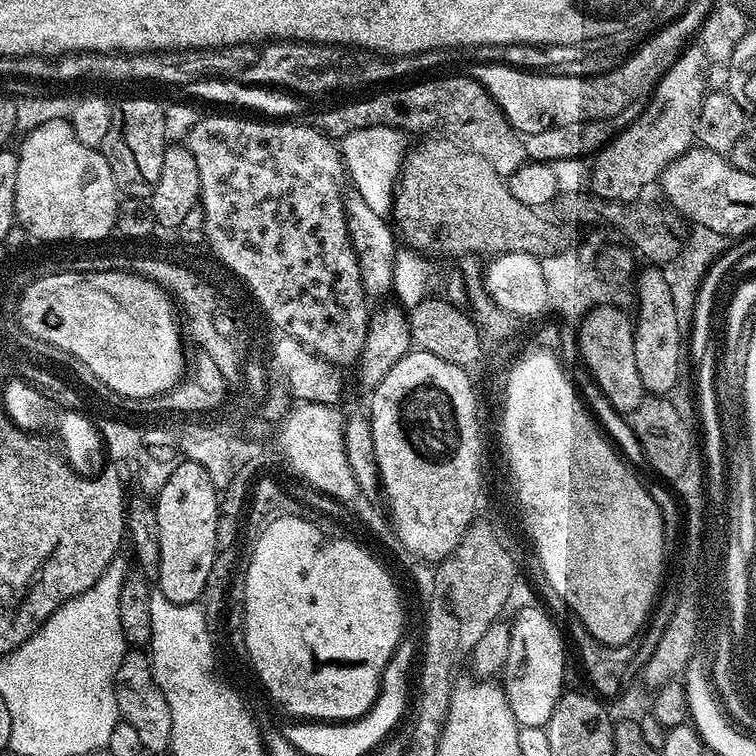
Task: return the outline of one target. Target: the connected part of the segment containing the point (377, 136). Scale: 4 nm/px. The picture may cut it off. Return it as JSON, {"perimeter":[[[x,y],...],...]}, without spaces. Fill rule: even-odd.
{"perimeter":[[[372,124],[366,130],[354,130],[354,134],[346,134],[339,141],[338,147],[340,155],[344,158],[344,166],[346,169],[347,179],[354,187],[355,195],[362,198],[362,202],[366,202],[366,206],[370,206],[370,210],[374,210],[374,214],[385,218],[392,215],[392,197],[396,195],[396,182],[400,179],[400,166],[404,163],[404,157],[409,151],[410,144],[405,133],[399,128],[392,128],[388,124]]]}

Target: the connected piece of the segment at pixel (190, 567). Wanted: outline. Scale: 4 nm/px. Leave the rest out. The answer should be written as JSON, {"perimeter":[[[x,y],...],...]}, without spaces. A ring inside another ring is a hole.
{"perimeter":[[[181,459],[177,468],[174,470],[170,478],[166,481],[166,486],[157,493],[154,497],[156,513],[158,514],[158,546],[160,547],[160,571],[158,573],[158,590],[166,599],[175,604],[195,604],[201,598],[200,595],[204,592],[204,587],[213,579],[210,574],[210,566],[214,566],[218,549],[215,544],[215,528],[218,526],[218,518],[220,514],[221,497],[218,495],[218,489],[214,486],[214,482],[210,482],[210,474],[206,474],[206,470],[202,470],[202,466],[198,466],[198,462],[193,460]]]}

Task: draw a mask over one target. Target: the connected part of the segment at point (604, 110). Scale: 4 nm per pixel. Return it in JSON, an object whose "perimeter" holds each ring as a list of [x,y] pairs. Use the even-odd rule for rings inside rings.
{"perimeter":[[[474,64],[470,75],[487,90],[494,102],[498,102],[504,117],[521,134],[535,134],[551,127],[569,125],[570,122],[610,119],[612,112],[628,100],[628,96],[620,96],[624,88],[612,88],[612,80],[603,74],[593,75],[593,80],[587,80],[581,74],[541,74],[536,70],[511,68],[505,64]]]}

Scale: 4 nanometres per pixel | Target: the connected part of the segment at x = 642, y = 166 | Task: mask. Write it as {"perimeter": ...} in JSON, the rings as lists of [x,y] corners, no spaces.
{"perimeter":[[[689,46],[680,53],[670,69],[656,83],[650,99],[643,105],[644,113],[633,119],[628,127],[622,129],[612,140],[600,149],[591,161],[590,188],[597,196],[606,200],[636,202],[648,187],[659,181],[661,174],[670,162],[674,162],[682,154],[693,147],[697,139],[697,120],[703,106],[706,88],[704,88],[704,71],[709,70],[710,63],[700,46]]]}

